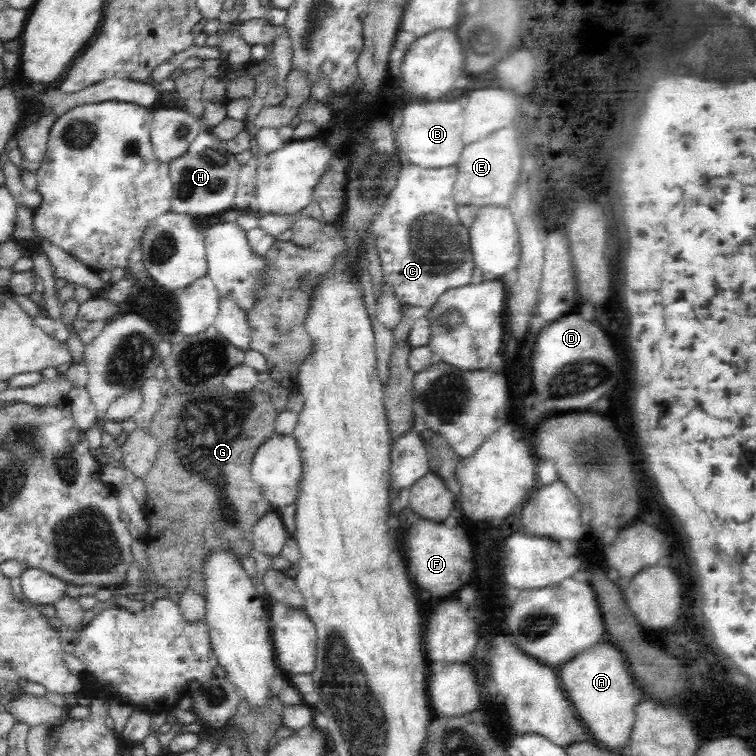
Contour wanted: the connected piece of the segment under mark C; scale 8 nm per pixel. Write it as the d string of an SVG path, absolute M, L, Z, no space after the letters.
M402 164L398 180L382 208L374 214L370 227L381 260L383 278L395 290L401 304L432 309L446 290L470 284L472 272L476 272L473 252L470 248L469 229L464 226L456 212L452 200L452 190L458 176L458 167L426 168L414 164Z

